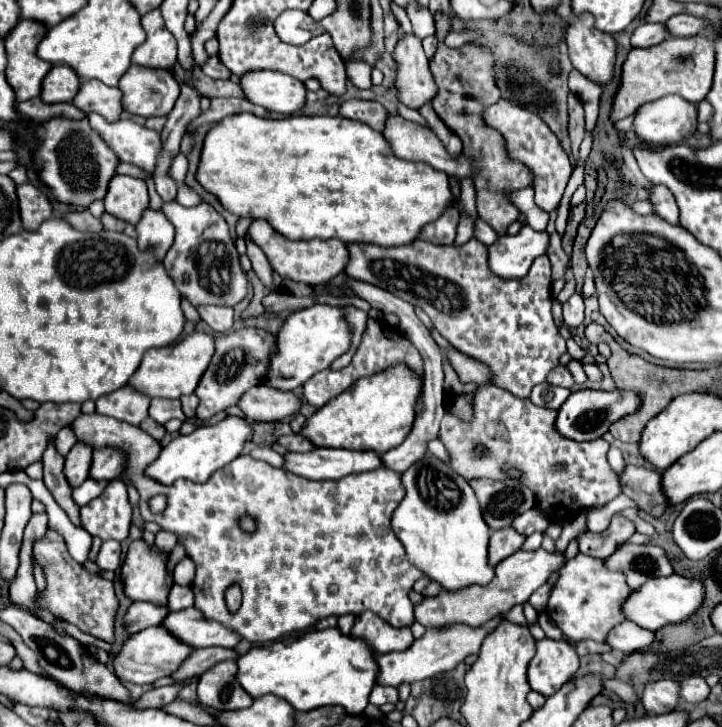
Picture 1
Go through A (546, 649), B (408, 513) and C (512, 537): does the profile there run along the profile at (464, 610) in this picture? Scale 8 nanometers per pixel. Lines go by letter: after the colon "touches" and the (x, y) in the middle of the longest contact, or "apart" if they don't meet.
A: apart
B: touches (473, 585)
C: touches (507, 557)

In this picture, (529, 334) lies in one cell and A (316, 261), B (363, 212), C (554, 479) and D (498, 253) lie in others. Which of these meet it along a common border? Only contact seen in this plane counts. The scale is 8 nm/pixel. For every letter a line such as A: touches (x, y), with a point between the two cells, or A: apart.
A: touches (348, 257)
B: touches (381, 246)
C: touches (508, 391)
D: touches (505, 277)

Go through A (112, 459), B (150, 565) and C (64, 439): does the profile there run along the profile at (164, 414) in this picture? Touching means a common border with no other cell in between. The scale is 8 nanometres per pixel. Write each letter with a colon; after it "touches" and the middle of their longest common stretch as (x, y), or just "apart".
A: apart
B: apart
C: apart

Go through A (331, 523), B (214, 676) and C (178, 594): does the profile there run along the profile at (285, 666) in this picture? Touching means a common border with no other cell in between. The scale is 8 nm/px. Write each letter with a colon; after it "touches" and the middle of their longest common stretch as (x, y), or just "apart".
A: touches (287, 636)
B: touches (240, 682)
C: apart

